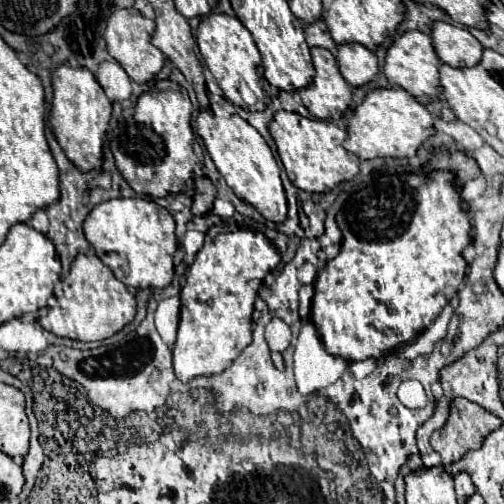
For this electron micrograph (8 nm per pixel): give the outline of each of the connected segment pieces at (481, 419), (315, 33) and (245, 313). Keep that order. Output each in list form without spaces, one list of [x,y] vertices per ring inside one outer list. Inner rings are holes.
[[[458,398],[450,406],[446,426],[432,434],[430,444],[440,454],[442,464],[452,464],[466,452],[482,446],[486,434],[500,428],[500,424],[502,422],[482,406]]]
[[[316,20],[314,24],[308,24],[304,32],[306,32],[306,42],[310,48],[318,46],[318,48],[326,48],[332,54],[336,54],[336,44],[334,44],[324,20]]]
[[[212,226],[202,250],[196,254],[180,292],[178,336],[172,348],[174,374],[184,384],[196,376],[212,376],[226,370],[252,342],[252,310],[266,274],[280,262],[270,240],[252,230],[228,230]]]

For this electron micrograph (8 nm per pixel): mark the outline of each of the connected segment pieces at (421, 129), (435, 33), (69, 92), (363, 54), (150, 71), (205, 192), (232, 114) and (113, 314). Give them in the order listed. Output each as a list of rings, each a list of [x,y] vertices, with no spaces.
[[[378,88],[354,110],[344,148],[360,160],[410,158],[434,134],[434,116],[402,88]]]
[[[436,22],[432,28],[432,42],[438,58],[454,68],[476,66],[482,58],[482,44],[466,30],[446,22]]]
[[[60,64],[52,74],[52,86],[54,100],[50,110],[50,122],[60,148],[70,158],[70,162],[78,166],[78,170],[82,172],[98,170],[102,166],[104,134],[112,114],[110,100],[106,98],[102,86],[86,68],[70,68],[68,64]]]
[[[342,44],[338,46],[338,66],[346,82],[354,88],[364,86],[374,80],[378,74],[376,56],[360,44]]]
[[[128,8],[128,10],[118,10],[110,16],[108,20],[108,26],[106,26],[106,32],[104,32],[104,38],[106,38],[106,44],[108,44],[108,52],[112,58],[118,60],[118,64],[126,70],[126,74],[138,82],[138,84],[146,84],[150,82],[164,66],[164,54],[150,42],[152,34],[154,34],[154,20],[148,20],[144,18],[138,10],[134,8]]]
[[[198,178],[196,180],[196,192],[194,192],[194,204],[192,204],[192,214],[202,216],[212,210],[216,198],[216,188],[208,178]]]
[[[210,94],[210,112],[200,112],[200,116],[196,118],[196,132],[204,140],[210,158],[214,160],[218,172],[224,176],[226,184],[234,190],[234,194],[242,202],[250,204],[266,220],[284,222],[288,206],[276,158],[260,132],[238,116],[234,104],[230,104],[222,96]]]
[[[78,254],[72,260],[70,270],[84,270],[84,274],[70,274],[68,278],[61,279],[55,284],[54,288],[62,288],[63,295],[52,294],[48,299],[48,314],[46,318],[38,320],[42,328],[62,338],[88,342],[88,340],[110,338],[134,320],[136,316],[134,294],[130,294],[128,288],[114,278],[112,270],[98,256]]]

